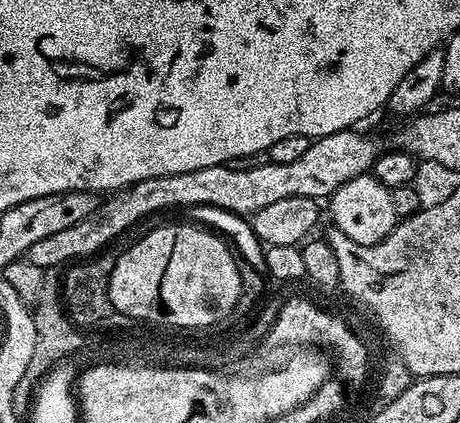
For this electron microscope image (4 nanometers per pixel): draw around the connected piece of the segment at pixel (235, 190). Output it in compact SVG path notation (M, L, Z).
M353 128L315 139L310 148L306 148L306 153L290 164L267 162L262 164L262 168L246 168L246 172L238 172L238 168L230 168L225 164L198 168L194 172L154 176L150 180L136 182L133 186L125 186L124 189L115 191L109 197L112 198L109 202L101 201L94 213L86 216L86 220L78 220L74 228L54 232L54 236L46 236L46 240L38 240L38 244L33 244L28 249L26 259L30 264L40 266L43 271L49 270L53 262L60 262L63 258L87 260L101 253L135 222L140 222L159 210L176 210L179 206L217 206L230 213L251 216L278 200L286 200L286 196L331 199L332 193L342 188L346 180L354 180L354 176L369 173L373 169L378 157L376 142L370 135L359 134L360 132Z

